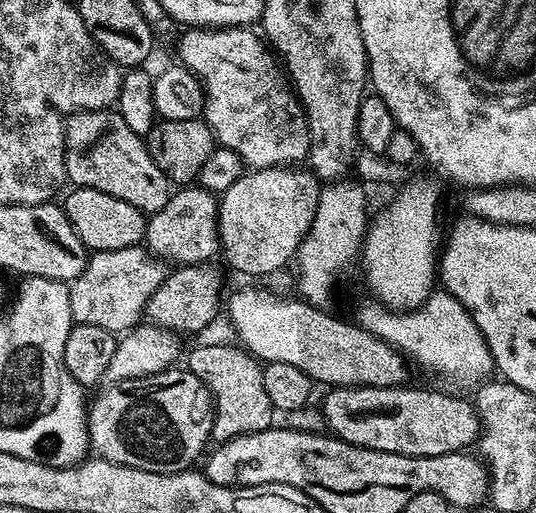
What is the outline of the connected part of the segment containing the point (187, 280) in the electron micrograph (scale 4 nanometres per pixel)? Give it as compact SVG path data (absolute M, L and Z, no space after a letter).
M197 261L177 266L172 272L161 278L158 289L148 298L146 308L147 322L155 323L168 331L185 333L184 331L204 331L212 323L216 315L216 306L221 306L220 271L208 261Z

